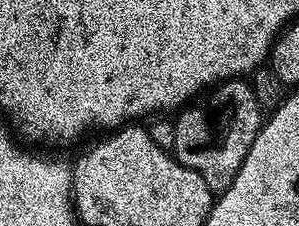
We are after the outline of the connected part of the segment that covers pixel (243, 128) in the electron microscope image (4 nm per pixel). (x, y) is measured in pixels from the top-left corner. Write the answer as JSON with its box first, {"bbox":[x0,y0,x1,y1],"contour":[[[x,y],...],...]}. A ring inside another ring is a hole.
{"bbox":[171,80,263,196],"contour":[[[245,80],[222,82],[212,87],[204,96],[198,97],[192,104],[186,105],[181,112],[173,122],[175,144],[171,153],[187,168],[199,172],[199,176],[207,180],[207,188],[211,188],[213,195],[219,196],[224,190],[231,188],[239,168],[243,168],[243,160],[247,160],[247,152],[251,152],[251,144],[255,144],[255,136],[261,130],[263,111],[257,103],[253,87]]]}

